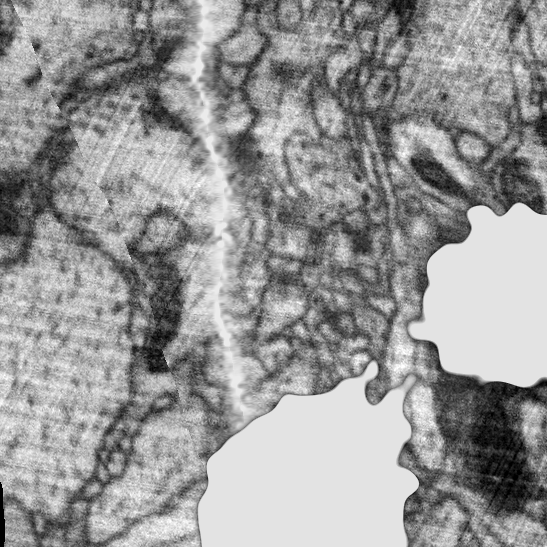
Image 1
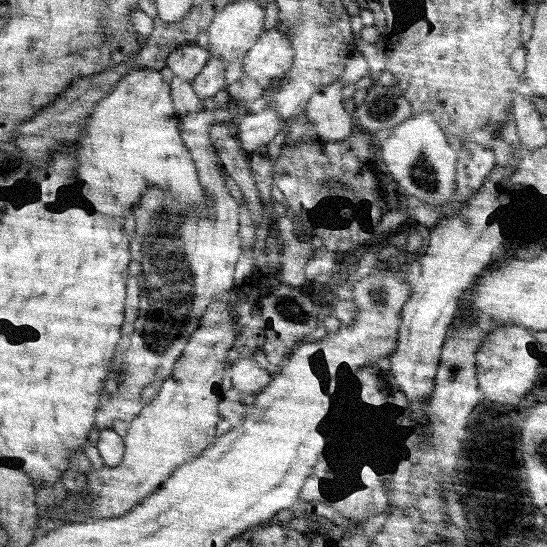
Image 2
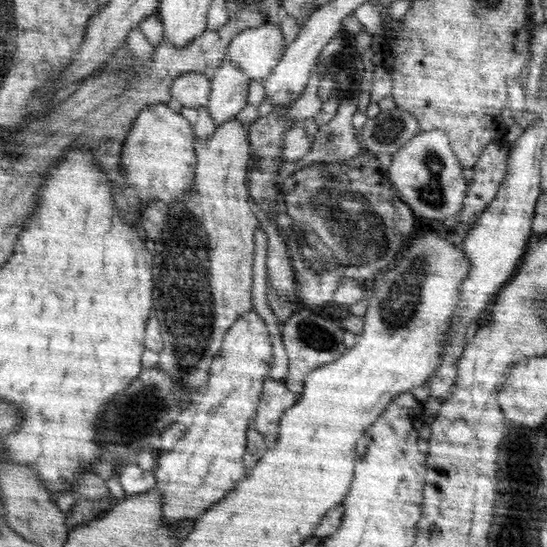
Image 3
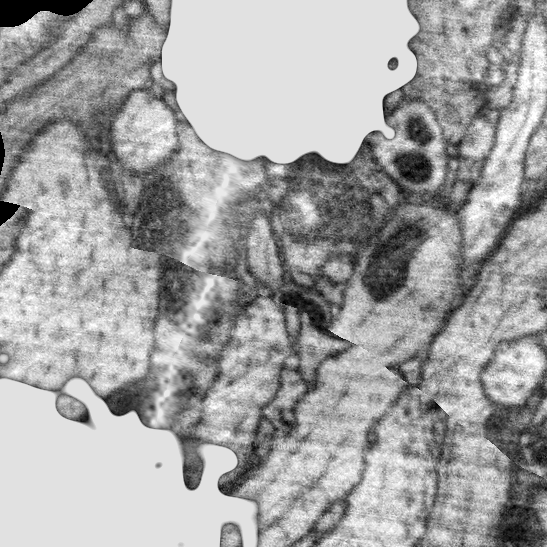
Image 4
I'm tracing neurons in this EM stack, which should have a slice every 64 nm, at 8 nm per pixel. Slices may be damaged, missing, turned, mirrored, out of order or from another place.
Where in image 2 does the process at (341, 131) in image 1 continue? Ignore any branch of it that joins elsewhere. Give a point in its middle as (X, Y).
(330, 119)

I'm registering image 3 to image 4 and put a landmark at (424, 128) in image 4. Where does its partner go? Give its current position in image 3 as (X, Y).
(437, 153)

